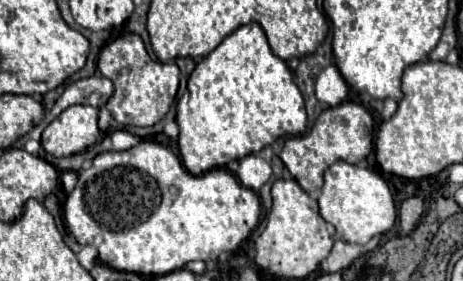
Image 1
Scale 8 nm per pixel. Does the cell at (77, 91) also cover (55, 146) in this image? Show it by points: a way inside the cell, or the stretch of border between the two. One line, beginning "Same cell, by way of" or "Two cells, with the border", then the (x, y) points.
Two cells, with the border (42, 136), (46, 126), (52, 120), (58, 118), (70, 106), (85, 104), (98, 107), (99, 109)

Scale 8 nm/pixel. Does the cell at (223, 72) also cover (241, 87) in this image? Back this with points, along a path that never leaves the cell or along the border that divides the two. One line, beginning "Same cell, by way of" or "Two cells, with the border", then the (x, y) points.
Same cell, by way of (241, 78)

